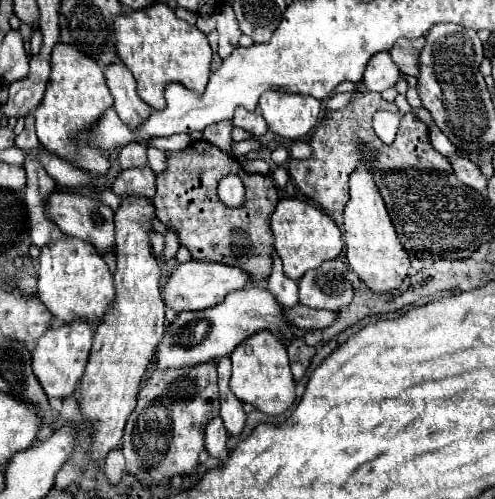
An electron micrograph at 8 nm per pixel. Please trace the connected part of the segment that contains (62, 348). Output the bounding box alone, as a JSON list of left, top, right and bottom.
[33,323,93,399]

